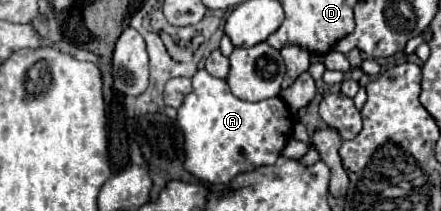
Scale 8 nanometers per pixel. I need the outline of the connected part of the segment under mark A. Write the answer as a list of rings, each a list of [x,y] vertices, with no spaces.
[[[204,68],[192,76],[192,94],[178,108],[178,124],[184,132],[186,170],[208,184],[230,184],[238,174],[272,166],[292,132],[292,114],[280,96],[246,102],[230,92],[226,80],[210,76]]]

